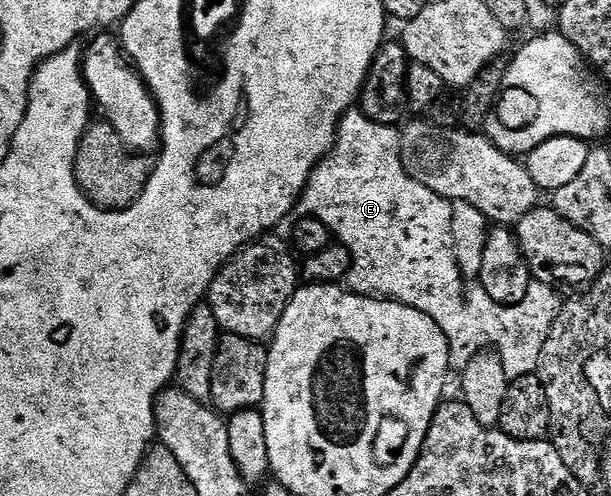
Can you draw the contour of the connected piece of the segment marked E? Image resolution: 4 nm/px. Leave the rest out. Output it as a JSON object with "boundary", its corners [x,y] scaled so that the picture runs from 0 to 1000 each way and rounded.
{"boundary":[[[576,220],[561,230],[548,294],[512,341],[496,395],[483,413],[484,440],[525,446],[543,476],[571,502],[574,540],[565,565],[566,585],[576,595],[597,595],[660,611],[696,633],[722,663],[732,683],[732,704],[740,726],[761,736],[791,706],[809,704],[822,730],[831,766],[874,754],[884,732],[885,704],[897,683],[910,639],[920,619],[920,601],[900,573],[874,569],[859,605],[840,617],[795,615],[782,619],[764,605],[758,589],[761,556],[751,548],[745,506],[738,500],[738,411],[709,381],[696,381],[689,365],[669,357],[653,315],[651,254],[617,252],[597,236],[592,220]]]}

